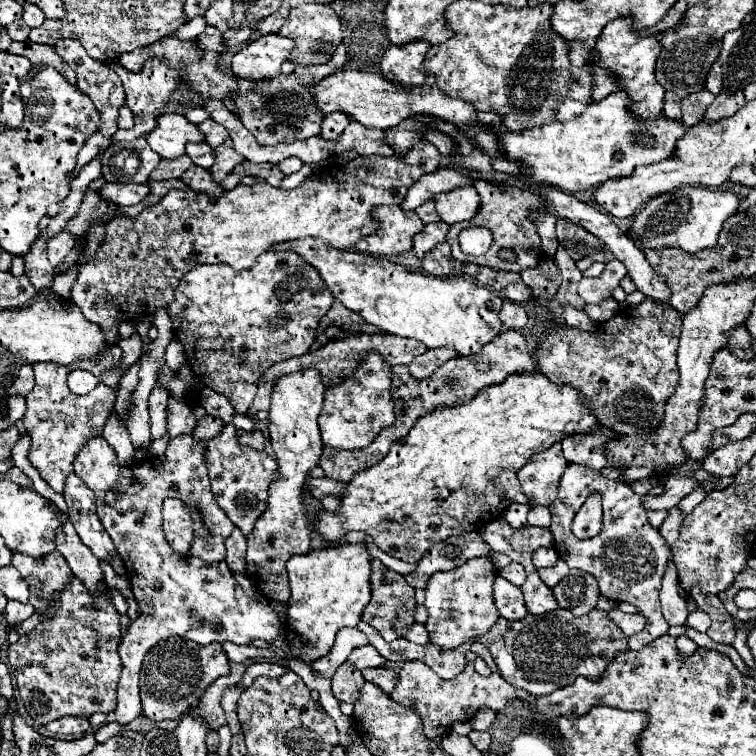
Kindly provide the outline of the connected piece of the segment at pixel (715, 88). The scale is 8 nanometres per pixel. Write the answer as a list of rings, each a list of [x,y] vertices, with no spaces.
[[[718,61],[712,65],[712,69],[710,69],[708,77],[706,77],[706,89],[710,93],[714,93],[714,95],[718,95],[720,89],[722,89],[722,67],[720,67]]]

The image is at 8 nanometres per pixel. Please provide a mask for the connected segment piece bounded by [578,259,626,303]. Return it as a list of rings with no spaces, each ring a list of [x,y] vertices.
[[[612,259],[606,263],[606,269],[596,279],[582,279],[578,283],[578,293],[586,303],[600,303],[608,297],[612,297],[612,291],[618,287],[620,279],[626,275],[624,265],[620,261]]]

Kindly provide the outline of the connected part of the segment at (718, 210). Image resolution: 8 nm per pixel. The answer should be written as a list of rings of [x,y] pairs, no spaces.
[[[678,187],[674,191],[662,193],[652,197],[636,215],[632,225],[628,227],[628,231],[634,235],[634,241],[640,241],[640,249],[666,249],[666,247],[678,247],[688,255],[694,255],[702,249],[714,247],[718,233],[722,231],[724,221],[738,209],[740,199],[734,193],[728,191],[712,191],[706,187]]]

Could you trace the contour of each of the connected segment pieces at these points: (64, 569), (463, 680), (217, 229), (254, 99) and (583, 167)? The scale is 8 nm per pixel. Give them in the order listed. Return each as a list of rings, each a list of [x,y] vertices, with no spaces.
[[[58,551],[44,557],[44,561],[32,561],[32,557],[14,553],[12,565],[28,581],[30,603],[34,605],[34,609],[46,609],[54,601],[54,597],[60,595],[72,581],[72,571]]]
[[[478,641],[472,643],[470,651],[476,657],[486,661],[486,665],[492,669],[490,677],[480,677],[472,665],[466,665],[466,669],[460,675],[456,675],[450,681],[444,681],[444,679],[438,679],[438,675],[420,661],[406,661],[398,673],[398,685],[394,687],[390,699],[404,707],[412,707],[420,715],[424,733],[430,739],[440,739],[444,733],[450,731],[448,725],[454,721],[470,721],[472,713],[476,713],[476,709],[480,709],[480,707],[490,707],[494,711],[502,711],[508,701],[528,697],[528,693],[524,693],[524,689],[516,689],[500,677],[492,655],[488,653],[488,649],[484,649],[482,643],[478,643]]]
[[[424,141],[424,145],[420,145],[418,149],[412,149],[412,153],[408,153],[408,157],[382,157],[382,155],[370,155],[370,157],[356,157],[354,161],[350,161],[348,165],[340,167],[340,165],[330,165],[330,167],[320,167],[316,169],[308,179],[304,179],[296,189],[292,191],[284,191],[284,189],[276,189],[272,185],[268,185],[266,181],[258,181],[254,183],[252,187],[246,187],[246,185],[236,185],[232,191],[224,191],[222,197],[200,197],[200,193],[188,193],[188,191],[170,191],[166,193],[156,205],[152,207],[146,207],[144,211],[140,211],[136,217],[122,217],[122,219],[112,219],[106,223],[106,231],[104,231],[104,237],[100,241],[100,247],[96,251],[96,257],[92,261],[86,261],[78,267],[78,277],[76,277],[76,283],[72,285],[72,301],[82,309],[84,317],[90,321],[90,323],[96,323],[100,325],[104,337],[106,337],[106,343],[108,345],[114,345],[118,343],[120,339],[120,333],[118,333],[118,323],[126,321],[126,323],[134,323],[142,317],[148,317],[148,315],[154,315],[158,309],[166,307],[172,299],[174,299],[174,289],[176,285],[180,283],[182,275],[186,271],[192,269],[192,265],[198,265],[198,263],[226,263],[230,265],[234,271],[242,271],[242,269],[248,269],[256,257],[264,251],[268,251],[272,245],[276,243],[284,243],[284,241],[296,241],[296,239],[306,239],[306,237],[318,237],[322,239],[326,245],[334,245],[336,249],[352,249],[356,245],[356,241],[368,233],[374,233],[374,229],[378,229],[378,221],[374,221],[370,217],[370,209],[376,207],[376,205],[400,205],[406,197],[406,191],[426,173],[432,173],[438,169],[438,163],[440,163],[440,153],[438,149]]]
[[[284,61],[280,75],[272,81],[240,81],[240,97],[236,97],[236,105],[240,107],[238,119],[244,127],[254,135],[260,145],[276,145],[276,143],[292,143],[296,139],[308,139],[320,133],[320,113],[312,109],[312,97],[308,97],[308,81],[320,81],[332,73],[328,65],[302,67]]]
[[[616,91],[600,103],[588,105],[572,121],[554,121],[524,129],[522,133],[498,131],[500,151],[510,161],[522,161],[528,167],[534,185],[550,185],[568,193],[598,187],[608,179],[628,177],[636,165],[670,159],[676,151],[676,141],[684,135],[686,127],[680,121],[668,121],[664,115],[656,121],[636,121],[626,113],[626,105],[628,95]]]

